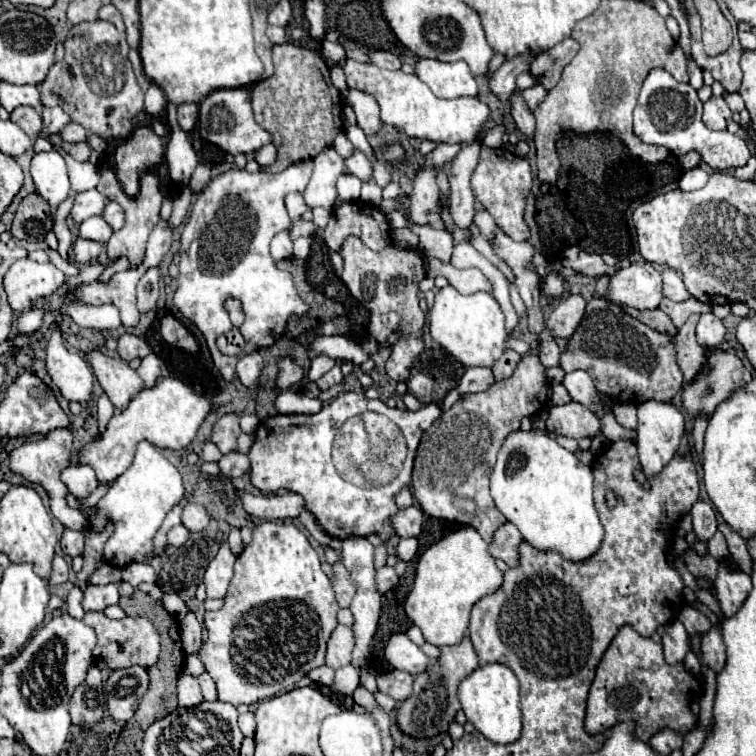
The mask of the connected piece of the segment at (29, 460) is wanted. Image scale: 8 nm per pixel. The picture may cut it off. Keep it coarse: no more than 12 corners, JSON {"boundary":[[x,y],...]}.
{"boundary":[[70,429],[10,453],[10,469],[44,487],[52,515],[86,531],[88,519],[66,503],[60,473],[70,467]]}

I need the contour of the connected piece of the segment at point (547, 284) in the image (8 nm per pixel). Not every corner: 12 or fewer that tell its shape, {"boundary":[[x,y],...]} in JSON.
{"boundary":[[550,271],[542,279],[542,289],[548,297],[564,291],[564,277]]}

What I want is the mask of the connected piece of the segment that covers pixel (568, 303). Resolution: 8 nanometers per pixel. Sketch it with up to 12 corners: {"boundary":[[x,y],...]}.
{"boundary":[[580,295],[560,301],[546,321],[552,335],[568,341],[584,317]]}

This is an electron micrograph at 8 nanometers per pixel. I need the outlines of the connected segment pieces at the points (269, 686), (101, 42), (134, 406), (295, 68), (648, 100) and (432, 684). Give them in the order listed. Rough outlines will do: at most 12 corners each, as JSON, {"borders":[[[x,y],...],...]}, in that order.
{"borders":[[[262,521],[198,657],[220,701],[324,665],[338,603],[294,523]],[[110,21],[74,25],[42,103],[104,139],[144,109]],[[180,379],[140,391],[80,451],[100,483],[142,439],[184,449],[216,403]],[[274,45],[256,123],[280,173],[342,131],[342,99],[318,53]],[[652,69],[634,133],[714,171],[744,167],[742,129],[710,131],[696,89]],[[468,635],[440,647],[398,709],[412,737],[446,731],[458,683],[478,667]]]}

